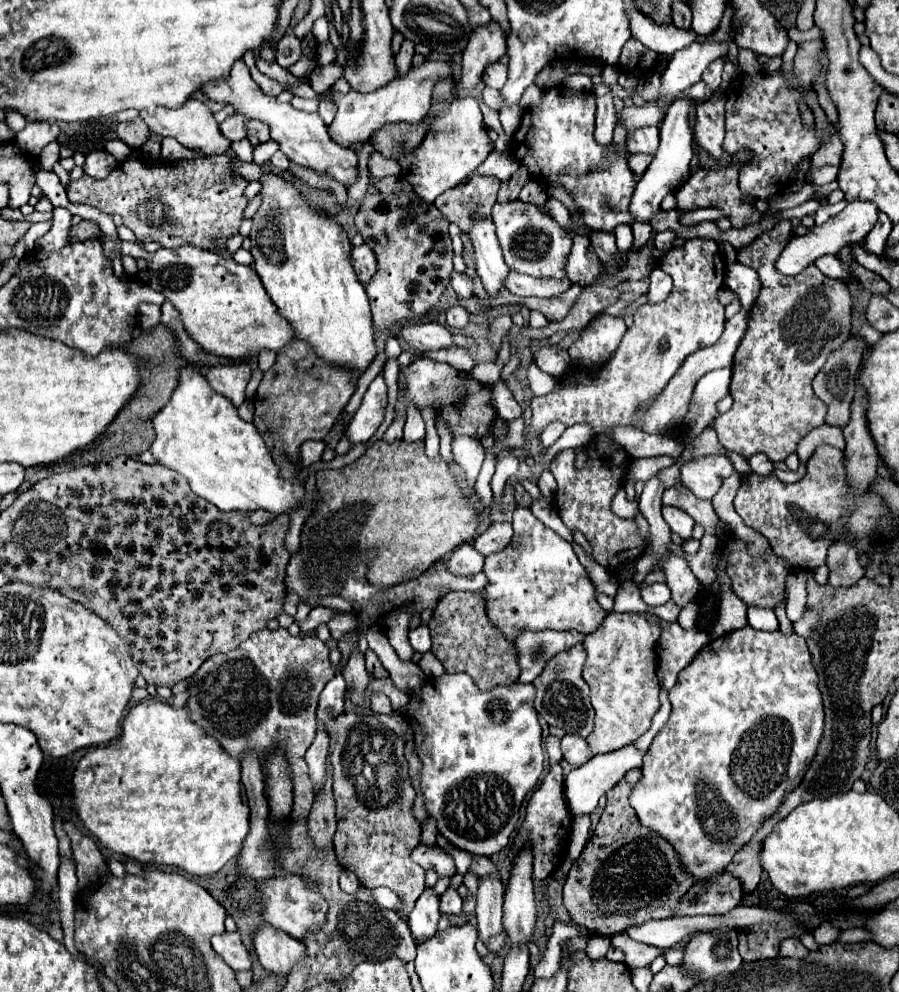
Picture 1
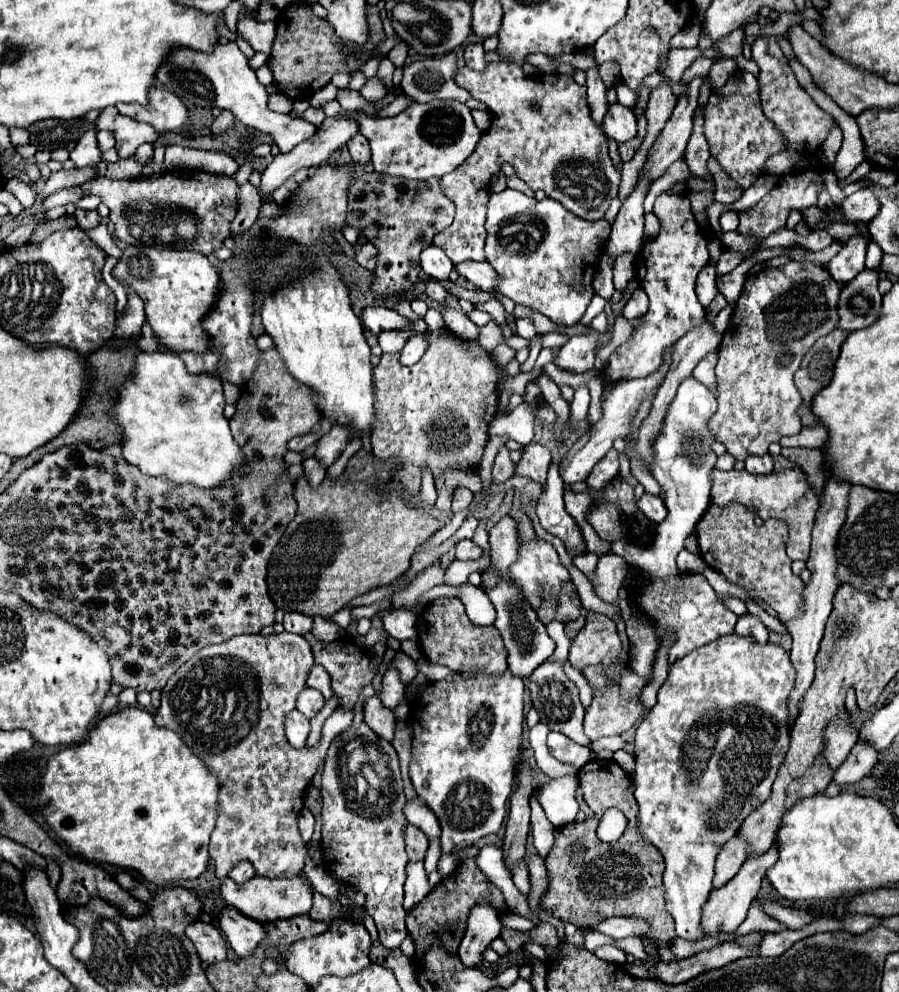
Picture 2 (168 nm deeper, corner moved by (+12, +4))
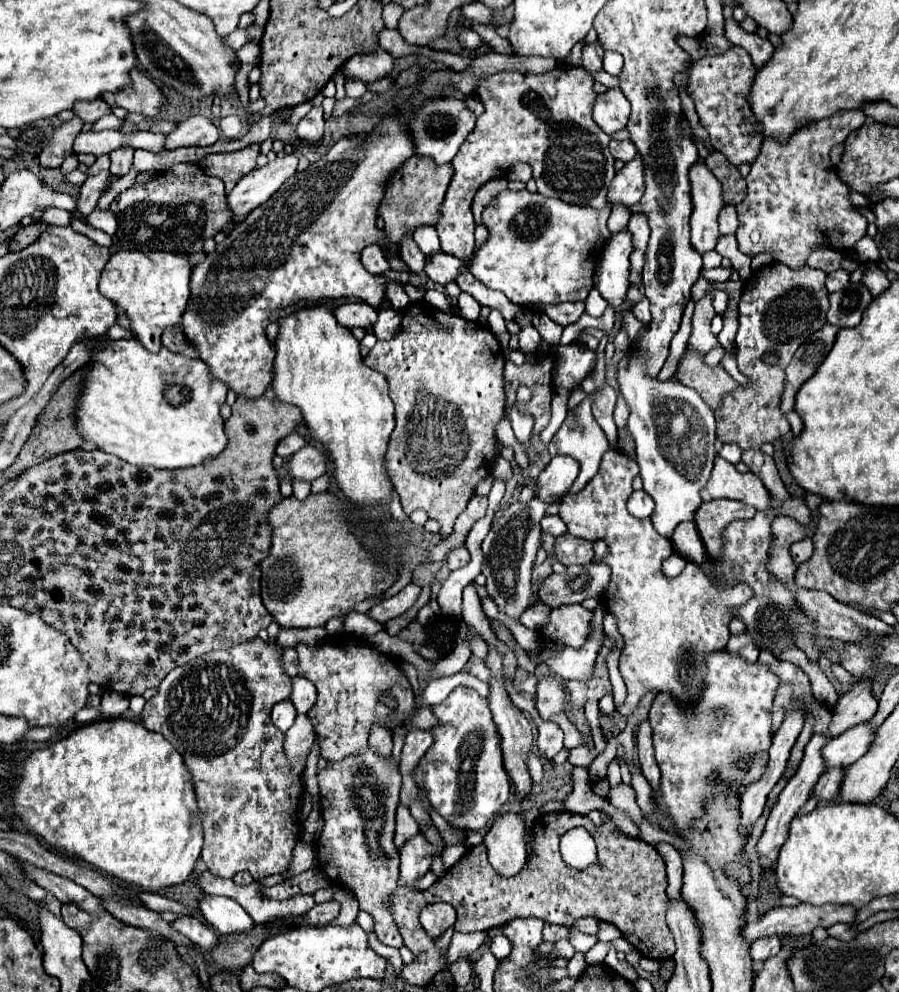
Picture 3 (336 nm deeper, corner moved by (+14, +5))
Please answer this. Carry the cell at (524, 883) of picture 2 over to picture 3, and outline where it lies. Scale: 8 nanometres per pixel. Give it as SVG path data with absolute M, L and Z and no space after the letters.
M502 813L484 837L488 861L502 877L516 875L526 863L526 825L518 813Z

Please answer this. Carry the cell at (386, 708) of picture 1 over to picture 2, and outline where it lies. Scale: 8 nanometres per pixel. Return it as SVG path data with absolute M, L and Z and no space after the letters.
M378 696L366 698L364 700L364 722L384 740L392 740L394 738L394 726L396 726L396 718L392 714L390 708L382 706Z

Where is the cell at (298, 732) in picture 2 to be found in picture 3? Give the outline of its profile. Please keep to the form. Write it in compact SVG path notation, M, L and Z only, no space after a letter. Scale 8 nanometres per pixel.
M286 699L286 701L282 701L282 703L276 703L276 707L272 709L272 723L282 731L282 733L286 733L292 725L294 725L294 719L296 719L296 709L294 709L294 705Z

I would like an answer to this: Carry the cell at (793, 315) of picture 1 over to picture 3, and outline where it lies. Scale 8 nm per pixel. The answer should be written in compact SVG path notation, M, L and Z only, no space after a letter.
M772 263L752 273L746 281L738 303L740 327L736 333L736 361L740 371L750 379L750 385L740 385L722 399L718 437L724 443L736 443L740 449L760 449L762 443L772 443L788 435L790 423L780 411L784 369L806 337L826 325L828 291L824 279L826 273L820 269L804 267L794 271L782 263Z

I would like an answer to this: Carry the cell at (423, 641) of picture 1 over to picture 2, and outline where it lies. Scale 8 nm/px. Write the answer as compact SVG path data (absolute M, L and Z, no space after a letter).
M410 610L382 612L386 632L396 640L414 640L416 638L416 614Z

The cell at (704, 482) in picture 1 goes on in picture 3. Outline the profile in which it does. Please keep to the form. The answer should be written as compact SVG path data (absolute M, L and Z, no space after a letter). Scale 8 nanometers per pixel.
M724 443L724 447L722 447L722 451L718 453L720 457L724 457L726 461L730 461L730 463L738 463L740 461L740 455L742 455L742 449L736 445L736 443Z

